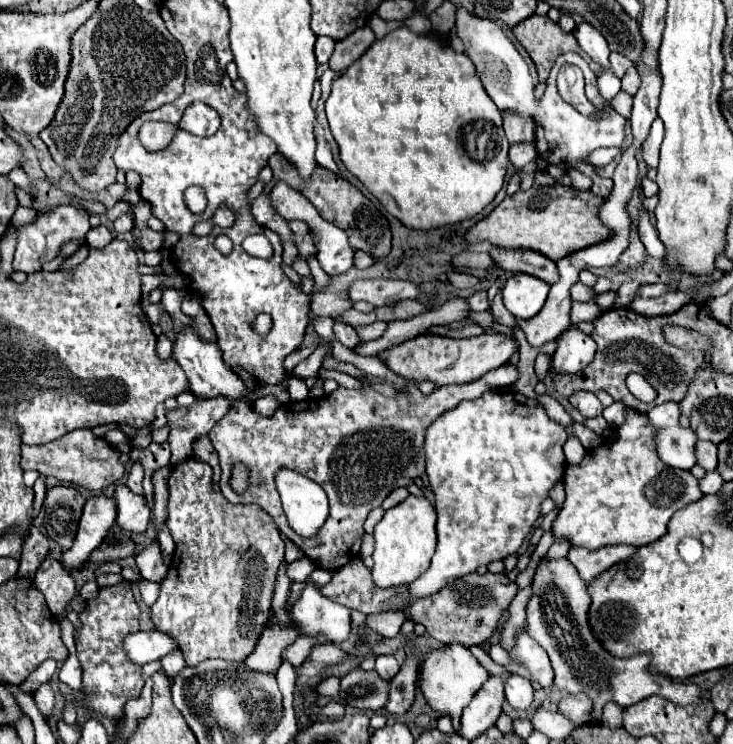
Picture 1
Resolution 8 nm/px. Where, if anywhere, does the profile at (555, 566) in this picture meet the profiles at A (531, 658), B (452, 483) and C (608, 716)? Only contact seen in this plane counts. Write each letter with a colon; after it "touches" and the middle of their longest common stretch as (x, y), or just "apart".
A: touches (537, 643)
B: apart
C: touches (608, 702)

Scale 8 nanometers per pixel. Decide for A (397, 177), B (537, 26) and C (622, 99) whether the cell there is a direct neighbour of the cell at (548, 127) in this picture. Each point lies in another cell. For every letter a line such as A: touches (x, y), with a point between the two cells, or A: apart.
A: touches (481, 83)
B: touches (577, 54)
C: touches (619, 113)

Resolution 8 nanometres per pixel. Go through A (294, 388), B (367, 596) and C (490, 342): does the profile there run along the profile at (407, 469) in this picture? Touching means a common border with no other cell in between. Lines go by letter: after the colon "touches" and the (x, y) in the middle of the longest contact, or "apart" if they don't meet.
A: touches (300, 400)
B: touches (346, 564)
C: touches (472, 380)

